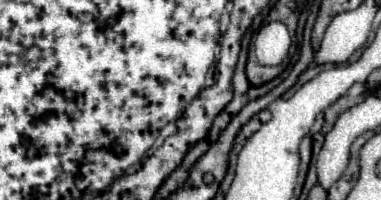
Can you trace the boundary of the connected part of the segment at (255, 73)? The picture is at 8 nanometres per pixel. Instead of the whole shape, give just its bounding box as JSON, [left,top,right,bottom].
[246,54,290,86]

